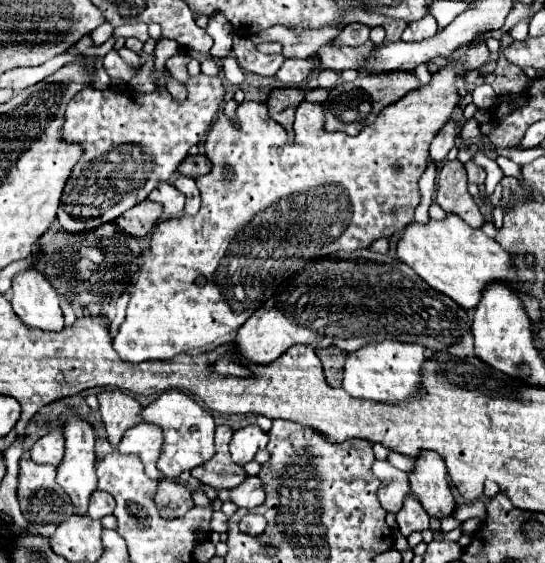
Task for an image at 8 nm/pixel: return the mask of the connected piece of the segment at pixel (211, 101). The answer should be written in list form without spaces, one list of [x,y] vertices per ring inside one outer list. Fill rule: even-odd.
[[[199,73],[187,79],[187,99],[177,103],[167,89],[155,89],[153,93],[139,93],[133,89],[91,89],[79,91],[67,105],[65,123],[59,133],[61,139],[81,145],[81,159],[73,167],[69,181],[61,195],[57,221],[67,233],[85,233],[113,221],[133,205],[147,199],[147,195],[163,181],[169,181],[179,163],[187,157],[189,149],[197,145],[205,131],[211,127],[221,103],[225,99],[225,85],[219,75],[207,77]]]

